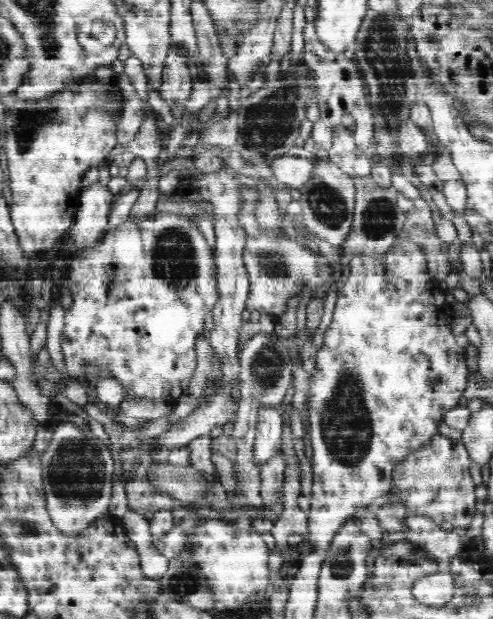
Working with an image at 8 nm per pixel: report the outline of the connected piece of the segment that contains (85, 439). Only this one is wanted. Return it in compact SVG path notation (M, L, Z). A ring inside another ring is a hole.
M71 422L50 429L53 432L52 441L40 457L47 510L53 524L63 534L77 536L109 508L113 492L113 459L109 449L91 431L83 431Z

